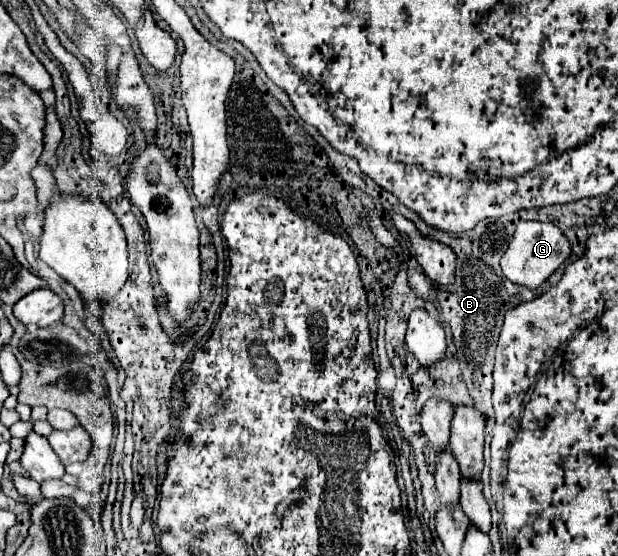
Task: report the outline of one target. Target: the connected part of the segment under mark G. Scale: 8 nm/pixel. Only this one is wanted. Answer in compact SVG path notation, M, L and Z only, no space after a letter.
M518 222L516 232L510 240L510 246L506 254L502 256L502 272L504 276L520 286L528 288L538 288L566 258L570 256L570 244L566 236L554 226L554 224L544 224L544 222Z

